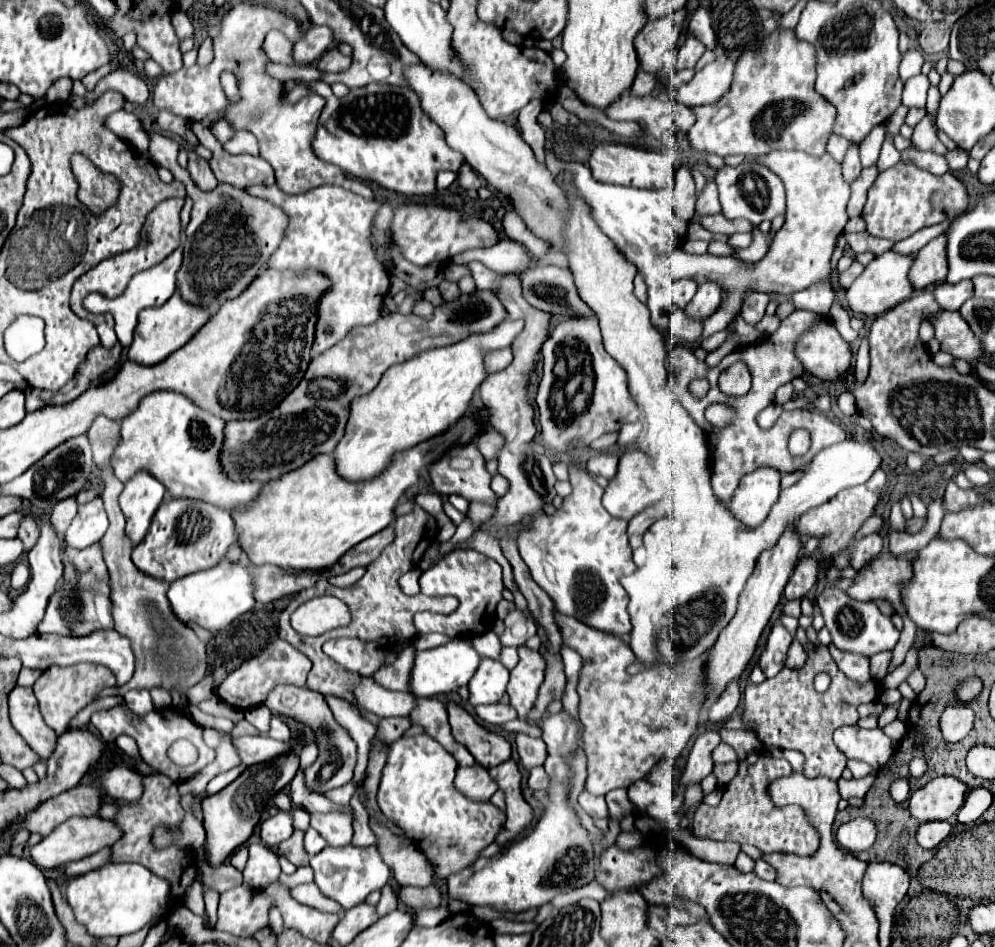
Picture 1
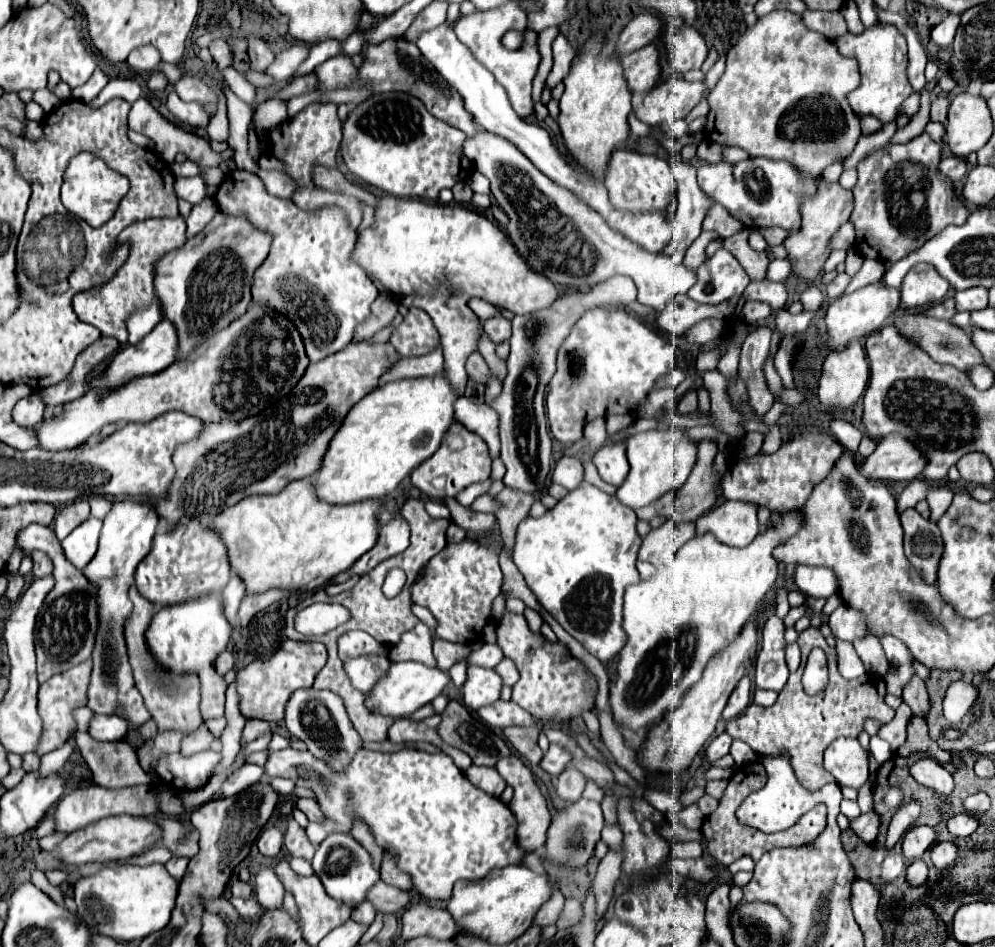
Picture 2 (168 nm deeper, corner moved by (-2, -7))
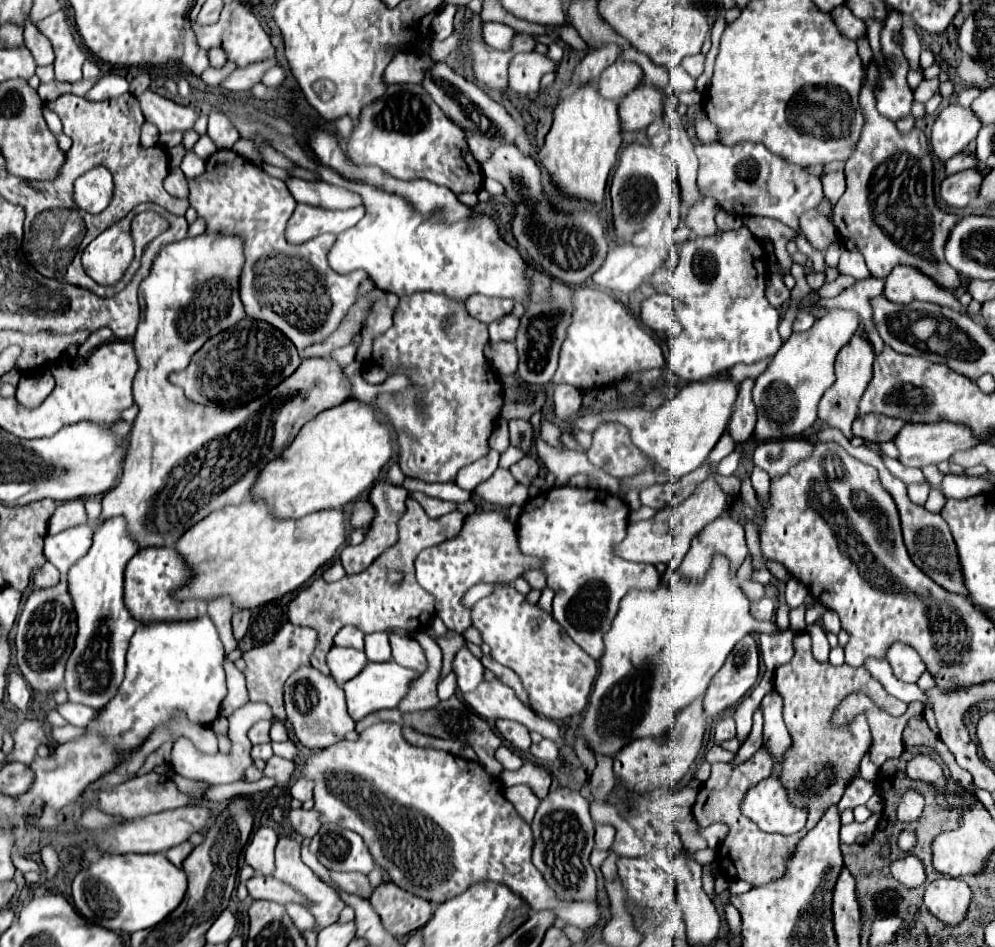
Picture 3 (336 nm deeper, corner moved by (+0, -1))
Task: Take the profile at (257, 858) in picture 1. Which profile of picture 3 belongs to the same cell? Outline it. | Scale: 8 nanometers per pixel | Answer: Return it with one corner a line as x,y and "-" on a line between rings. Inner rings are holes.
287,903
287,905
285,905
285,911
287,911
287,915
291,915
293,923
295,923
301,931
305,931
305,929
317,931
315,925
313,925
315,921
313,921
311,913
307,913
305,907
301,907
301,905
297,905
297,903

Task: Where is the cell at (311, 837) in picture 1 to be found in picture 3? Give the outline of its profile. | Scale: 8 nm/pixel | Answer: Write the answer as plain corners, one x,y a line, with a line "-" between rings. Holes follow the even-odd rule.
377,723
363,731
357,741
341,741
329,749
311,751
299,765
299,773
315,783
313,809
319,813
321,823
337,823
339,827
353,829
361,835
375,863
389,873
397,887
439,905
463,893
475,881
491,879
507,883
533,911
553,911
557,917
583,931
597,927
599,907
595,903
563,901
531,863
531,827
505,799
501,781
491,777
479,763
445,751
415,747
403,739
399,725

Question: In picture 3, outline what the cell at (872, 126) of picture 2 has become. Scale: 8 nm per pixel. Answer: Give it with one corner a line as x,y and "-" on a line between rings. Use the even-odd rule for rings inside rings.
855,41
855,43
857,43
857,49
859,49
859,55
861,55
861,61
863,61
863,67
865,67
865,79
867,79
867,69
869,69
873,51
869,47
869,41

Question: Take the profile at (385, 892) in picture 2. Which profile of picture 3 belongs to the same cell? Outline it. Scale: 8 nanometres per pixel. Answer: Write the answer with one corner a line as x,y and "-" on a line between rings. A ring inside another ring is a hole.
331,873
331,879
347,893
353,893
363,899
371,899
375,887
369,883
367,875
363,873

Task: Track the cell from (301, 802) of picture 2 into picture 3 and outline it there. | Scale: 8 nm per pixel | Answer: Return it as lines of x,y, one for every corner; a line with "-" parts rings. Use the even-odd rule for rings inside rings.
297,779
295,783
293,783
293,787
291,787
291,797
297,797
297,799
301,799
303,801
303,797
311,797
311,781
307,781
307,779

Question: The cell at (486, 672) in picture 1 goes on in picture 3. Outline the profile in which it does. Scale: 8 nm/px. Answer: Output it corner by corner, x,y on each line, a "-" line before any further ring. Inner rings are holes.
463,647
457,653
457,657
453,661
453,671
457,673
457,685
459,685
461,693
475,691
479,687
479,683
485,679
483,663
467,647

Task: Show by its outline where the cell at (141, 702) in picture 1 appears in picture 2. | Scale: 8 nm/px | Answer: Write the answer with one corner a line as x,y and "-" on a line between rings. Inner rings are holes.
143,501
113,503
113,509
103,521
99,549
95,557
89,561
89,565
83,569
85,579
95,587
95,593
97,593
97,619
99,619
95,647
91,655
93,671
91,671
91,683
87,689
87,707
93,713
101,713
101,715
113,715
117,709
123,709
123,717
127,717
129,725
133,727
139,727
145,721
149,721
151,715
143,705
141,693
135,689
135,681
133,681
133,673
127,657
127,645
123,637
127,617
133,611
133,603
127,591
133,583
133,573
139,561
151,549
157,521
159,517
155,515
155,511

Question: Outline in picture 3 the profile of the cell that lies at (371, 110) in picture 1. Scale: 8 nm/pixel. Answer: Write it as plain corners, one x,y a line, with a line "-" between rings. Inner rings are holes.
413,83
389,85
383,97
363,107
357,125
347,141
347,155
355,165
379,167
381,171
401,181
427,179
435,185
449,187
453,193
477,193
483,183
481,165
473,159
473,155
469,157
469,147
465,143
465,133
461,131
461,127
457,127
451,119
445,117
445,113
433,103
433,99
425,93
421,85
413,85

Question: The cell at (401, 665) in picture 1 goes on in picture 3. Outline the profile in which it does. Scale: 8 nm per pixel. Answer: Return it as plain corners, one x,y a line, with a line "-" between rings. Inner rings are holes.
335,645
327,655
327,665
331,669
331,675
339,685
345,685
349,679
357,677
367,663
369,659
365,651
357,651
357,649

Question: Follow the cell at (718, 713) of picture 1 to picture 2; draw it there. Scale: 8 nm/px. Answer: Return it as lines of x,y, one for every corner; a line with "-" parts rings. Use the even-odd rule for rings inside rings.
745,675
733,689
733,693
723,709
723,719
729,721
729,719
737,717
749,705
749,699
751,699
751,679
749,679
749,675

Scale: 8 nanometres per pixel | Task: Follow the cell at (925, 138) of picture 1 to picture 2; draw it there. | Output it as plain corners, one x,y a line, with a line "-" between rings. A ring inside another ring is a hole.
921,133
919,137
911,139
909,143
887,143
875,151
871,151
865,159
857,163
857,185
853,187
853,211
849,221
855,227
855,233
859,235
859,249
863,257
869,259
879,259
879,261
889,261
895,263
909,253
917,251
925,241
929,241
933,235
941,233
949,225
963,225
967,221
969,211
963,203
963,199
953,191
951,179
947,179
939,171
939,161
941,161
941,149
939,143
935,143
927,133
-
903,161
919,163
923,167
905,167
907,175
903,179

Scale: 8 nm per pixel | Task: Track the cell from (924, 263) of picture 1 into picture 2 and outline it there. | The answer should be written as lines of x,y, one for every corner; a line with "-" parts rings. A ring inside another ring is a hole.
915,265
901,283
903,309
925,309
939,303
949,291
949,283
931,269
931,265

